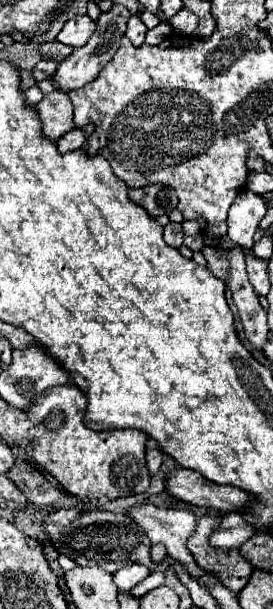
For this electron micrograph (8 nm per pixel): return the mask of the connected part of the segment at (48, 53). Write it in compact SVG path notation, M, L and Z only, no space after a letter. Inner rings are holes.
M49 41L39 45L39 53L43 55L43 59L53 59L55 63L63 61L71 51L73 51L71 47L63 47L59 41Z

